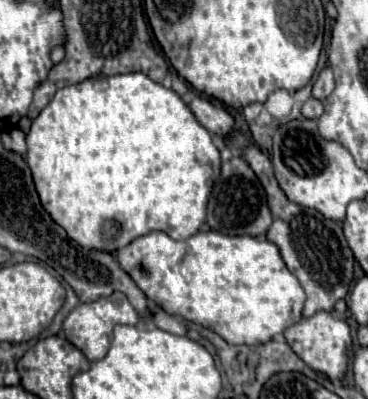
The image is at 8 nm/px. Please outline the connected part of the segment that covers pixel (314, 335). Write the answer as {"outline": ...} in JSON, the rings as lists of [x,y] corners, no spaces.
{"outline":[[[318,311],[316,315],[302,319],[296,325],[288,327],[284,331],[284,337],[286,337],[288,345],[292,347],[292,351],[306,365],[310,365],[314,371],[320,371],[320,373],[328,375],[330,379],[342,379],[346,375],[346,369],[348,369],[349,348],[352,345],[350,332],[350,327],[348,327],[346,321],[334,319],[326,311]]]}

